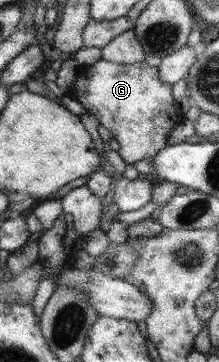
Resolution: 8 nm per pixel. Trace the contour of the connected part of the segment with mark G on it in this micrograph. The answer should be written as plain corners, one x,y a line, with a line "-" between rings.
99,59
94,65
78,69
70,94
93,114
120,144
117,151
127,164
152,159
168,145
167,138
175,126
185,120
172,95
172,85
161,83
159,68
142,64
117,64

